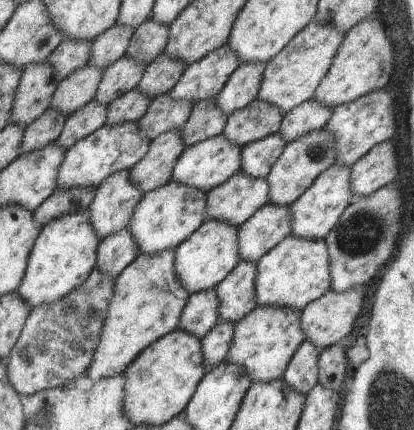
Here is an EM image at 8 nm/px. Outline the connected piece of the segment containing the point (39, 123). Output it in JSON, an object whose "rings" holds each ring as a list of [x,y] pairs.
{"rings":[[[50,106],[23,134],[22,152],[29,153],[54,143],[62,134],[66,122],[67,116]]]}

